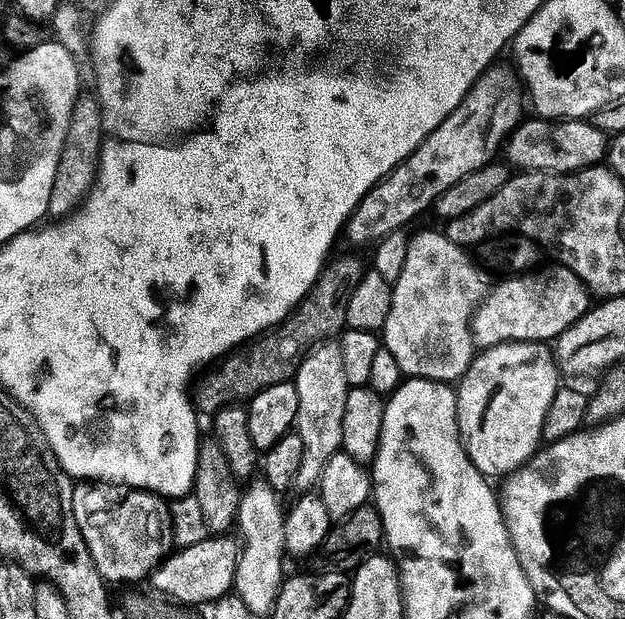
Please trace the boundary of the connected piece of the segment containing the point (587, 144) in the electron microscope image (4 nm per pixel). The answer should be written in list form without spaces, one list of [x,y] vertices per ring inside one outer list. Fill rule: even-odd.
[[[530,118],[523,121],[510,136],[504,148],[504,156],[508,158],[507,163],[520,172],[570,175],[601,165],[607,159],[609,145],[607,133],[600,131],[591,121]]]

